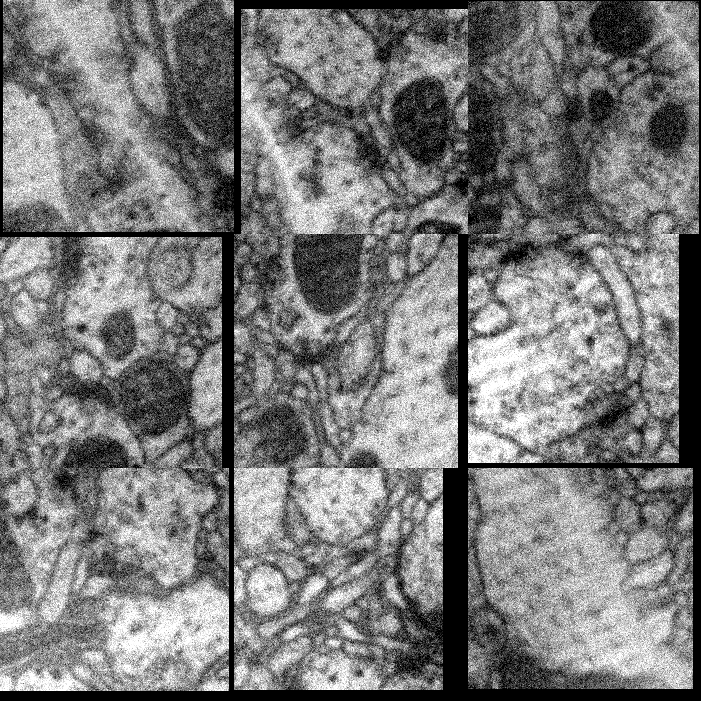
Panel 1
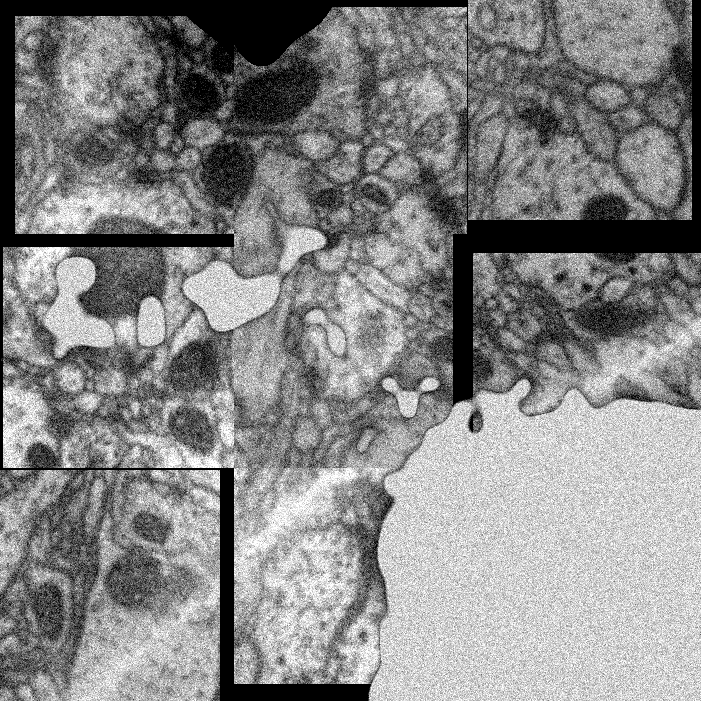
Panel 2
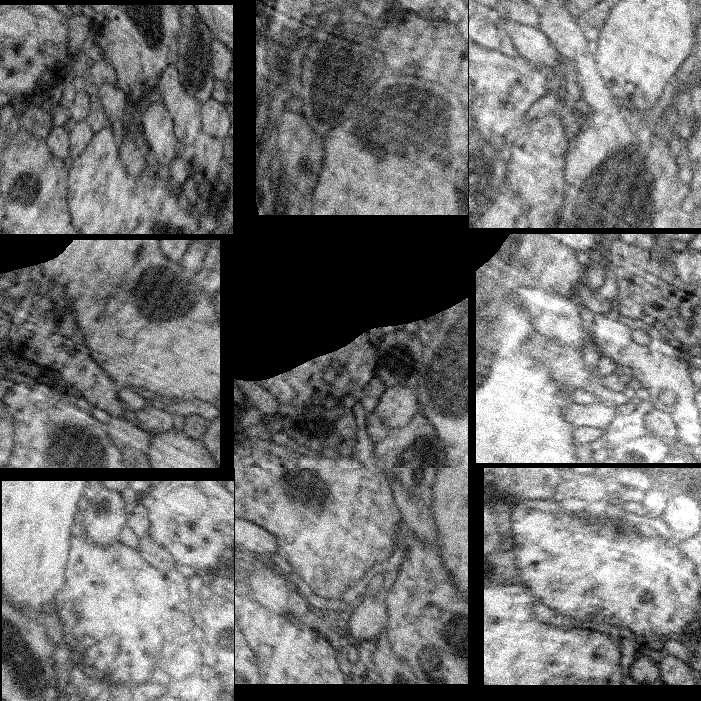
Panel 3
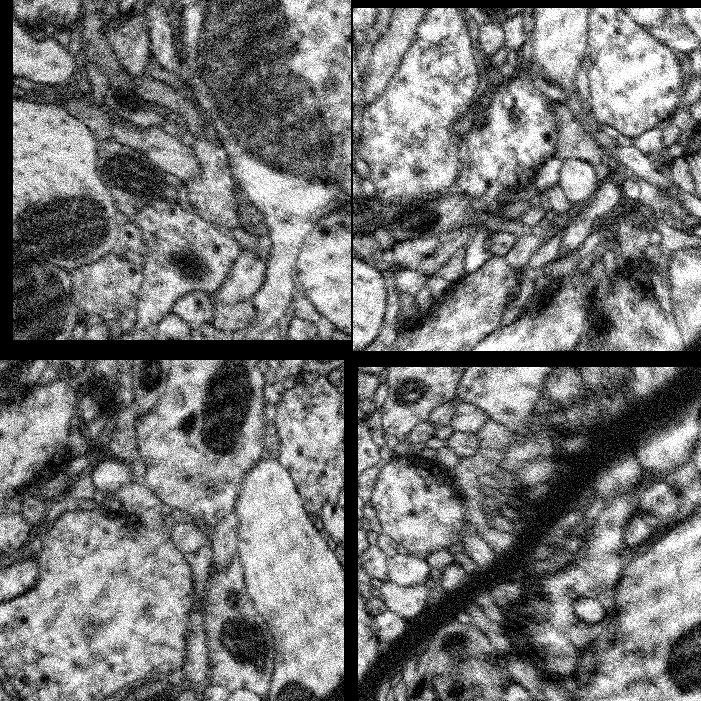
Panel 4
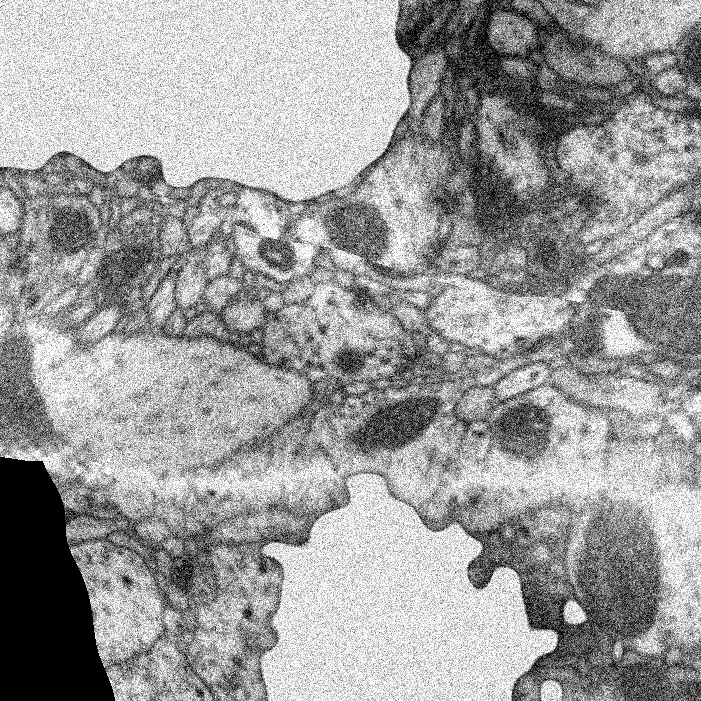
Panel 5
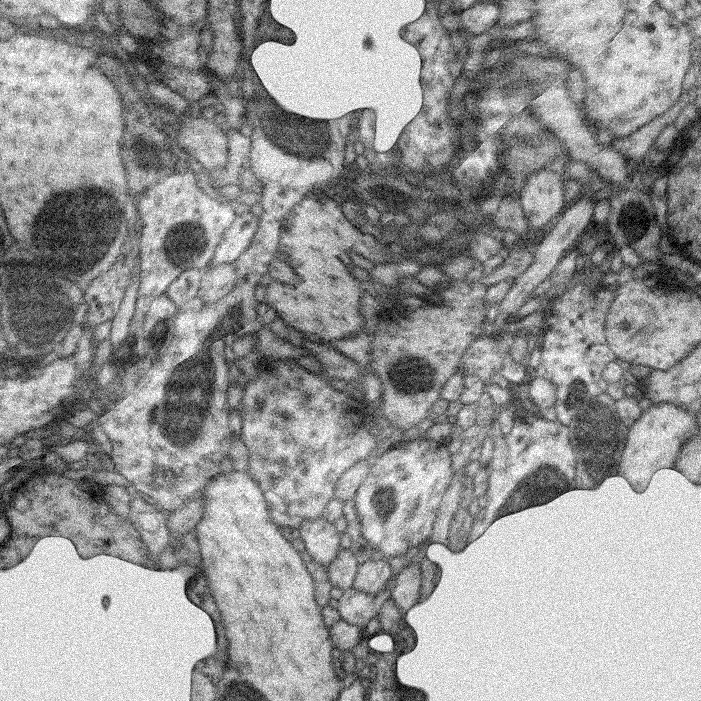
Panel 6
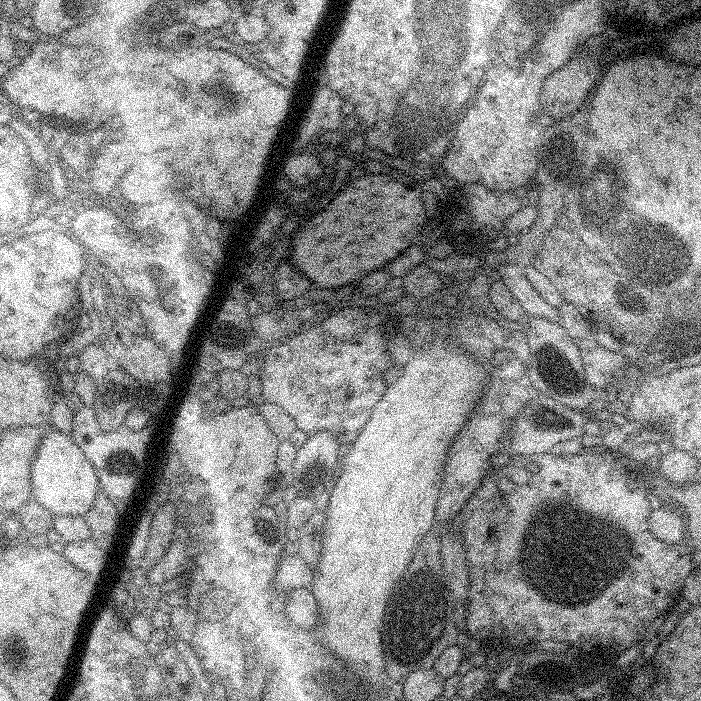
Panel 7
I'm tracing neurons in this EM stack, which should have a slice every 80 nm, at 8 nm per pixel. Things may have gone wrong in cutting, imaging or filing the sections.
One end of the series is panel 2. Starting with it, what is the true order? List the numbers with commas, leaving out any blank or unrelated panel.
2, 7, 3, 4, 6, 5, 1

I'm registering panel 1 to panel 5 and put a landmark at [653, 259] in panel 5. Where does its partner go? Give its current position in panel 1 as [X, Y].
[41, 543]

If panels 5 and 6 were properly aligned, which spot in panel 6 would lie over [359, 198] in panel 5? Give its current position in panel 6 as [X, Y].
[444, 371]

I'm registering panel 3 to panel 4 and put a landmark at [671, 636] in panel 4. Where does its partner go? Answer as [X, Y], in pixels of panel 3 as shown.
[137, 320]

